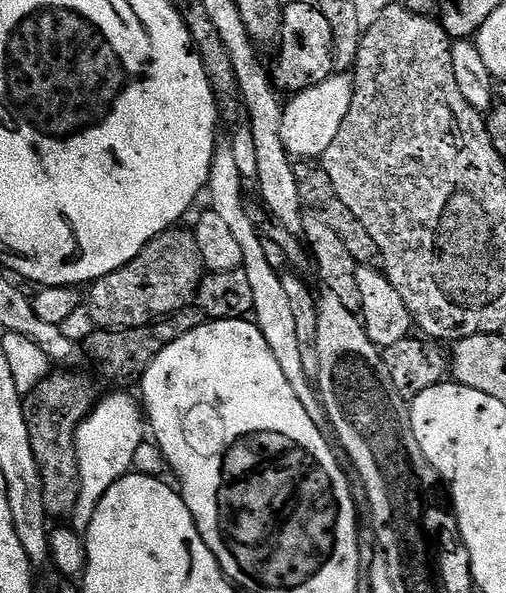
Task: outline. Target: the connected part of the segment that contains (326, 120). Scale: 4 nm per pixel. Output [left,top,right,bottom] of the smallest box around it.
[281,73,354,159]

